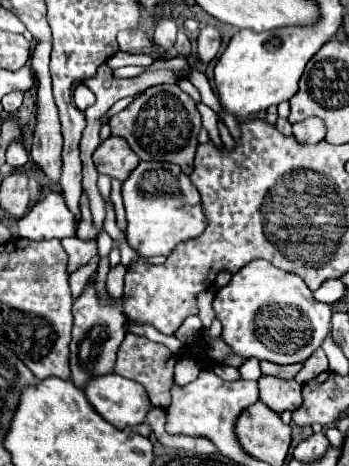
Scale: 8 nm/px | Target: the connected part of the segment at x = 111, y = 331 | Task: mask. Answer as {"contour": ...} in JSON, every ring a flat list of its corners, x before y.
{"contour":[[119,262,117,266,111,266,111,270,107,274,107,280,111,280,105,284,107,294,111,298,109,306,103,306,99,302,99,292,95,288,95,280,83,290,83,294,73,304,75,324,73,324,73,340,71,340,71,380,77,388,83,388,83,384,87,384,95,376,113,372,115,352,127,334,123,328,127,322,127,316,123,312,123,276,125,276,125,270,127,268]]}

